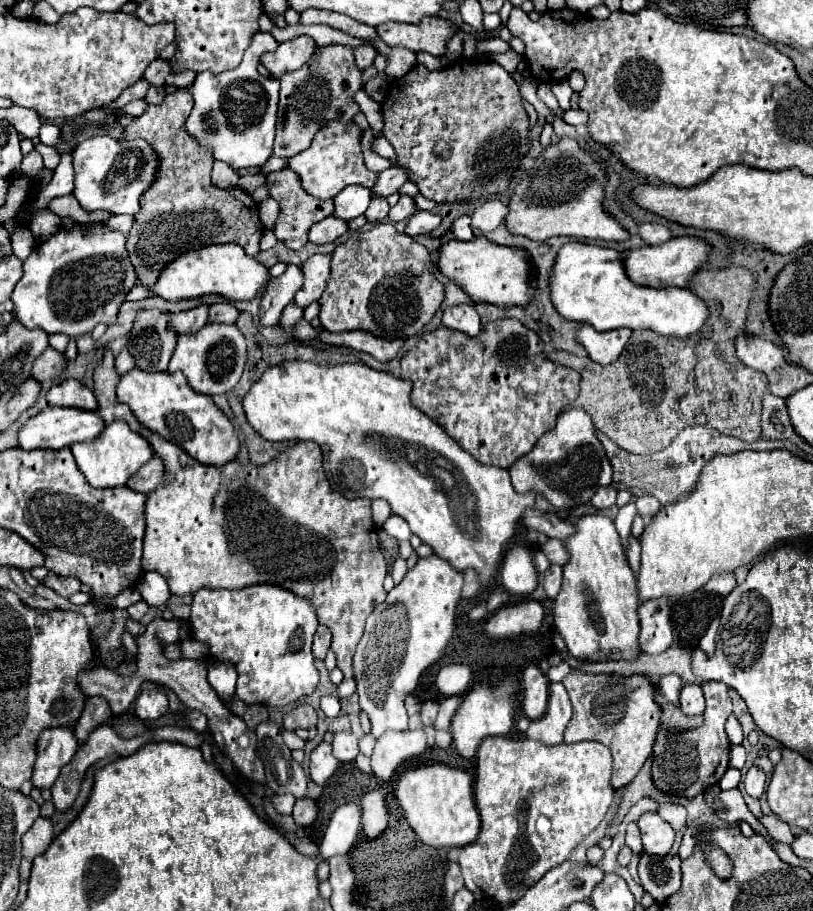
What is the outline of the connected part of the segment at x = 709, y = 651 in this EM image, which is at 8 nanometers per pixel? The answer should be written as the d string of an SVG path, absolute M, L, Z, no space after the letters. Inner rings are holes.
M714 620L708 628L708 632L702 636L700 640L700 650L710 658L714 654L714 636L716 636L716 630L718 630L718 620Z

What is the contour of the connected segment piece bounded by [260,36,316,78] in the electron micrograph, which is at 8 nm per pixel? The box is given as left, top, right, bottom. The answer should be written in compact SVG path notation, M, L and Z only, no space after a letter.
M298 36L284 44L278 44L276 52L268 52L260 58L260 62L268 68L272 78L280 78L286 72L294 72L304 66L316 50L316 42L310 36Z

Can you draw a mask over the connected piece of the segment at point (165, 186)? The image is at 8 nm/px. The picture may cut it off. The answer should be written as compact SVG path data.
M178 88L174 94L166 94L162 104L146 106L144 114L138 116L136 120L132 120L128 126L124 126L122 134L118 136L118 140L138 140L138 138L146 140L148 144L152 144L154 152L158 152L158 160L162 160L162 164L158 164L158 180L154 180L154 184L144 192L144 196L140 200L140 212L134 216L134 228L126 234L126 250L128 250L130 262L134 264L138 284L142 284L146 288L152 288L156 284L162 268L166 268L166 264L170 264L170 260L176 260L178 256L182 256L190 250L198 250L202 246L236 242L250 256L256 256L260 252L258 240L260 240L264 228L258 218L258 204L252 200L250 194L246 194L240 188L222 190L210 182L214 156L210 156L210 152L206 152L206 148L202 148L186 132L186 126L184 126L186 116L190 116L190 112L192 112L192 106L194 106L194 98L190 96L190 92L186 88Z

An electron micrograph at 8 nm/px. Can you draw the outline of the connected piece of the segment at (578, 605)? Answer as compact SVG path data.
M592 514L592 516L582 516L580 520L576 520L574 526L576 526L576 534L564 542L564 546L570 552L570 562L564 566L564 584L562 584L560 594L554 600L556 630L564 638L568 652L578 660L636 662L640 656L638 606L642 602L638 600L636 578L634 578L634 574L628 566L628 560L624 556L620 536L614 528L614 522L602 514Z

